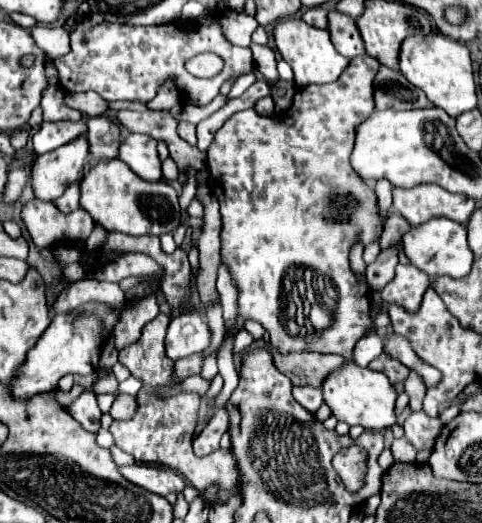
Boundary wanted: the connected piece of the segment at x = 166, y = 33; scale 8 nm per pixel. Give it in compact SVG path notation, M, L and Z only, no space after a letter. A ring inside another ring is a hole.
M86 19L84 23L78 25L78 29L70 35L70 43L72 43L72 51L64 57L54 59L54 65L60 73L60 85L66 91L72 93L80 93L80 91L96 91L98 95L102 95L106 101L118 101L118 99L126 99L126 101L140 101L140 103L148 103L150 99L156 97L158 89L166 83L172 81L176 85L176 89L182 93L184 103L190 105L206 105L210 103L218 93L220 87L226 79L230 79L232 75L242 75L242 73L250 73L254 71L254 59L252 59L252 51L232 45L224 33L222 27L218 23L212 25L194 25L190 21L184 23L166 23L166 25L152 25L152 27L136 27L136 25L120 25L120 23L110 23L110 21L90 21ZM206 47L220 47L220 57L224 59L224 69L220 75L212 77L212 79L198 79L194 75L190 75L184 69L184 63L188 57L206 51Z

